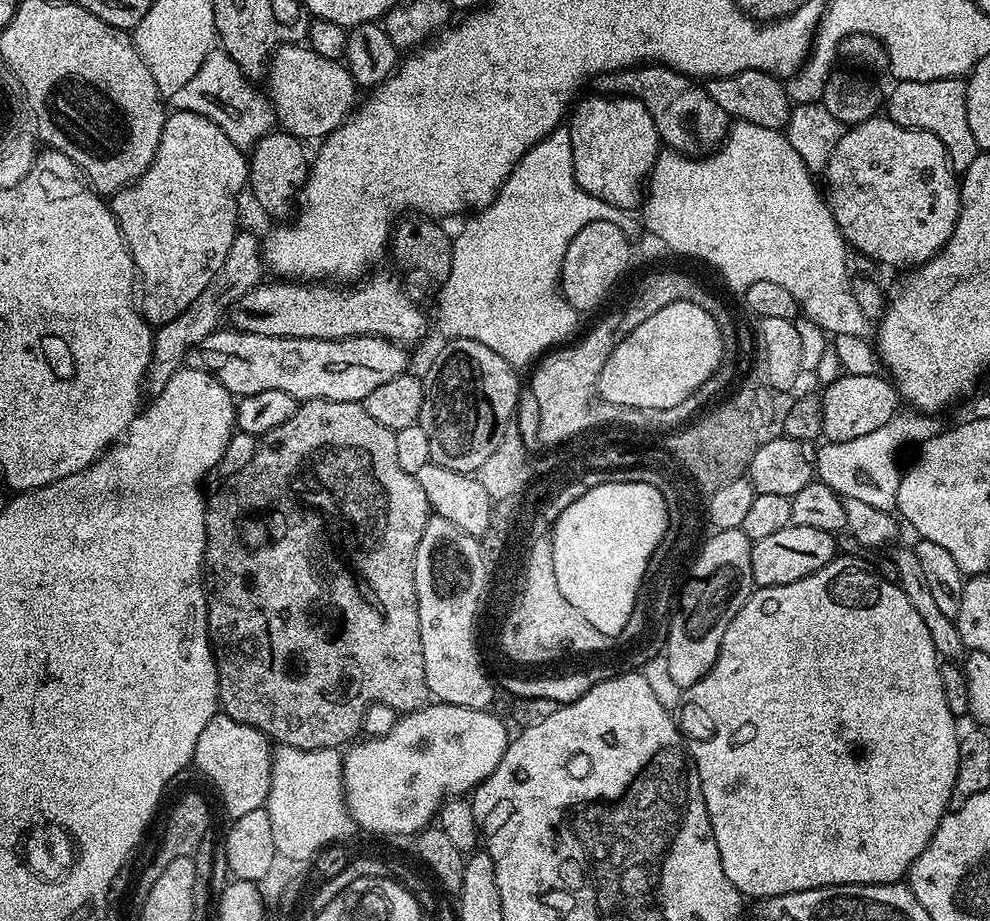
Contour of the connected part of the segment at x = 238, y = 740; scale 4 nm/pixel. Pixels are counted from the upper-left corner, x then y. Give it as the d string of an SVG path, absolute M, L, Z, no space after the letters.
M217 714L210 718L210 722L206 722L202 734L198 734L192 764L220 791L229 817L237 820L242 818L242 814L250 814L250 810L258 810L267 805L273 755L273 745L263 732L254 726L234 722L234 718L229 716Z

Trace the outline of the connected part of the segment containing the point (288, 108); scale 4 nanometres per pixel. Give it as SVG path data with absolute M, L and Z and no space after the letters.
M307 43L282 44L272 53L271 61L266 69L268 90L266 96L276 114L276 123L283 131L298 137L301 142L319 142L328 136L338 126L352 115L357 103L358 85L356 80L348 73L347 67L341 61L322 58Z

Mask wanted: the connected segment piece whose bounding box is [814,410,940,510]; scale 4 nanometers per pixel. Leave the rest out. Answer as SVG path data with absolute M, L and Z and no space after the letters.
M915 410L904 411L897 413L886 426L879 427L873 433L851 439L850 442L823 443L823 447L814 454L817 477L843 497L857 498L878 510L895 509L902 475L901 465L898 466L902 448L908 444L924 443L940 430L933 415Z

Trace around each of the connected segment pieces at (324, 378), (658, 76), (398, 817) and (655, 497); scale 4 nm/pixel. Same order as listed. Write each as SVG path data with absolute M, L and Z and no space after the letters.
M217 330L202 338L198 346L188 351L184 362L187 367L202 370L222 382L236 398L262 394L262 390L286 390L297 402L363 402L366 394L371 394L377 386L391 382L410 368L409 349L381 336L323 340L224 331Z
M641 64L635 68L624 68L621 72L604 72L594 81L595 91L601 96L629 96L650 110L654 126L661 141L671 151L684 156L699 158L716 151L730 131L730 117L714 98L710 98L707 87L700 88L695 79L683 76L665 64Z
M429 702L417 712L401 715L390 734L361 739L343 753L344 800L353 825L380 836L415 837L437 819L445 800L471 793L494 774L506 754L509 739L510 731L492 710Z
M612 480L605 484L592 486L588 492L582 494L582 498L575 503L570 504L565 512L562 512L558 519L557 527L557 567L556 577L562 580L562 586L565 587L565 596L569 596L571 606L577 608L578 612L586 618L596 630L600 630L602 634L613 638L619 638L622 634L623 627L630 619L631 611L634 610L635 598L639 592L639 586L643 581L644 571L647 568L648 559L654 554L655 548L662 542L663 534L667 529L668 512L666 502L664 501L664 493L659 492L654 486L643 484L638 481L616 482Z

